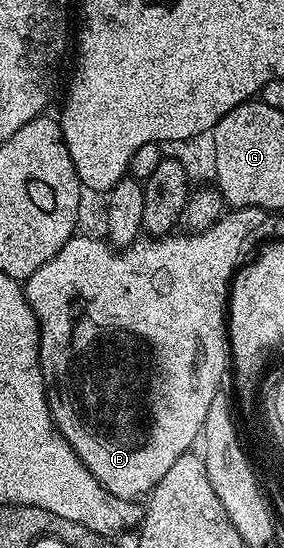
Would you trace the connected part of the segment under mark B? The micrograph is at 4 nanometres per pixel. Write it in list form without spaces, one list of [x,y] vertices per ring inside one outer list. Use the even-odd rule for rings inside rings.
[[[238,207],[226,210],[215,225],[206,231],[196,233],[170,233],[160,237],[138,237],[130,247],[114,249],[104,238],[96,239],[93,235],[74,234],[72,239],[47,261],[35,273],[31,273],[29,279],[24,280],[23,290],[31,309],[37,318],[37,328],[41,330],[41,345],[39,355],[41,357],[41,374],[50,384],[61,383],[65,378],[81,379],[85,384],[81,387],[81,403],[85,408],[81,415],[77,411],[64,411],[63,408],[52,408],[53,421],[61,436],[75,449],[75,453],[87,465],[87,469],[103,484],[110,493],[120,499],[132,499],[141,501],[146,498],[159,481],[179,461],[179,457],[186,454],[192,448],[195,439],[202,434],[201,421],[204,418],[206,407],[211,406],[214,400],[214,388],[220,378],[221,370],[230,370],[231,356],[229,354],[229,328],[227,326],[227,308],[229,305],[229,293],[234,275],[242,266],[241,254],[245,251],[245,242],[257,231],[257,226],[267,219],[266,212],[259,207]]]

